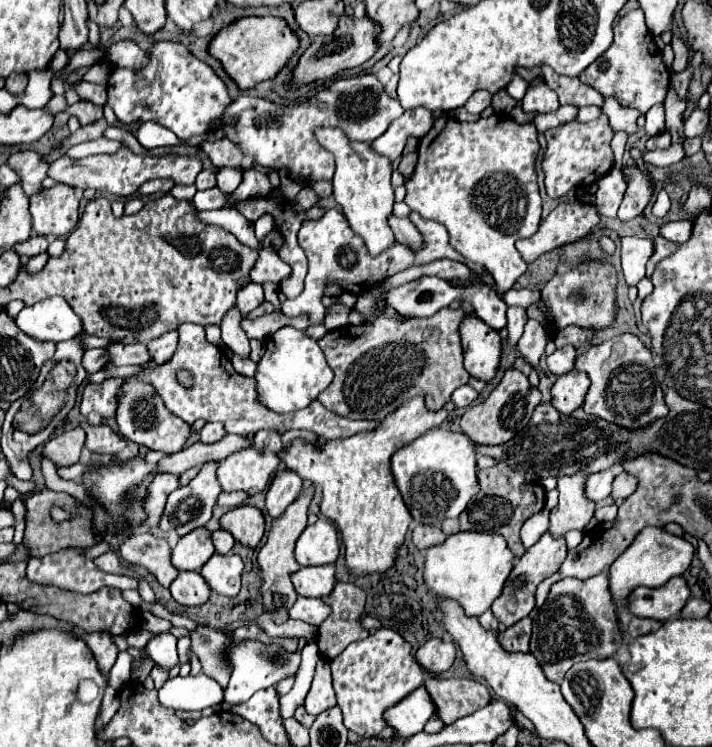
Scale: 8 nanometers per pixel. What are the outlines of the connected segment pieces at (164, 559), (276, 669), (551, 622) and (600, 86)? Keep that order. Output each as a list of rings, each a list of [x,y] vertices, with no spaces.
[[[135,534],[121,544],[121,558],[129,564],[145,566],[161,586],[169,588],[177,578],[177,568],[171,566],[171,548],[165,538],[155,538],[153,534]]]
[[[231,642],[225,660],[231,664],[233,672],[227,688],[224,690],[224,702],[229,704],[241,704],[247,702],[257,690],[277,686],[283,678],[295,676],[301,664],[301,654],[299,652],[285,652],[285,648],[277,644],[263,644],[263,642]]]
[[[597,574],[587,580],[563,578],[551,586],[545,606],[537,612],[531,636],[531,654],[539,660],[545,676],[561,682],[565,672],[583,660],[611,658],[621,646],[615,602],[609,592],[609,576]]]
[[[637,8],[625,14],[615,26],[615,40],[609,50],[597,58],[597,62],[585,68],[585,74],[579,78],[583,84],[595,88],[605,98],[615,98],[625,108],[637,108],[639,112],[647,112],[651,106],[665,102],[665,94],[669,90],[671,72],[661,62],[661,50],[657,48],[653,34],[649,34],[643,18],[643,10]]]

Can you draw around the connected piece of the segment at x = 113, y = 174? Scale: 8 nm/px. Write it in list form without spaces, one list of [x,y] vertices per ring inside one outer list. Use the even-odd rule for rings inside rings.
[[[121,146],[115,154],[99,154],[99,156],[89,156],[83,160],[73,160],[73,158],[59,158],[49,166],[49,178],[55,182],[69,184],[73,188],[85,190],[85,188],[95,188],[103,192],[111,192],[115,196],[133,196],[141,184],[153,180],[153,178],[173,178],[175,184],[195,184],[195,176],[203,170],[203,162],[199,158],[188,155],[167,154],[164,156],[151,156],[149,154],[135,154],[127,146]]]

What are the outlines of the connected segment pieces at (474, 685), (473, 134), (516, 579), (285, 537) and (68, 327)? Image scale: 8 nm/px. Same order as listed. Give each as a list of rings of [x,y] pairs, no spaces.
[[[433,678],[425,680],[425,688],[435,704],[437,716],[445,726],[453,724],[457,718],[473,714],[475,710],[491,702],[491,692],[485,684],[473,678]]]
[[[499,114],[477,122],[457,122],[447,116],[441,116],[435,120],[433,130],[421,138],[417,146],[419,160],[413,178],[405,182],[405,204],[411,210],[419,212],[423,218],[441,222],[449,230],[451,246],[471,262],[483,264],[497,280],[501,292],[509,290],[527,270],[527,262],[521,258],[521,254],[517,254],[515,242],[519,238],[533,236],[539,228],[541,196],[535,172],[537,152],[537,128],[533,124],[521,126],[509,116]]]
[[[545,532],[541,536],[541,540],[531,546],[521,558],[515,560],[515,568],[503,588],[503,594],[501,598],[497,598],[491,606],[495,618],[503,624],[503,626],[513,626],[515,622],[519,622],[521,618],[529,616],[533,606],[535,606],[535,588],[541,580],[545,580],[549,574],[553,574],[553,570],[557,570],[563,562],[567,554],[567,544],[565,544],[565,538],[553,538],[549,532]]]
[[[309,484],[309,488],[305,492],[301,492],[297,496],[297,500],[283,512],[283,516],[279,516],[273,526],[271,532],[267,536],[265,546],[259,550],[259,566],[261,566],[261,578],[263,578],[263,586],[261,586],[261,596],[263,596],[263,606],[269,614],[275,616],[277,624],[283,624],[289,620],[289,608],[293,606],[293,602],[297,600],[297,592],[291,584],[291,574],[297,572],[301,566],[293,556],[295,550],[295,542],[301,536],[301,532],[307,526],[307,510],[313,498],[313,484]]]
[[[53,296],[49,300],[27,306],[15,318],[15,324],[31,338],[39,340],[71,340],[83,334],[81,318],[71,310],[65,298]]]

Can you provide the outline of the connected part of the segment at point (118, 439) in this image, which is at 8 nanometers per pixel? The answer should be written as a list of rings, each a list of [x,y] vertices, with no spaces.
[[[83,422],[81,428],[87,432],[87,442],[85,446],[91,452],[97,454],[121,454],[127,446],[127,440],[113,432],[107,424],[99,424],[99,426],[91,426],[89,422]]]

